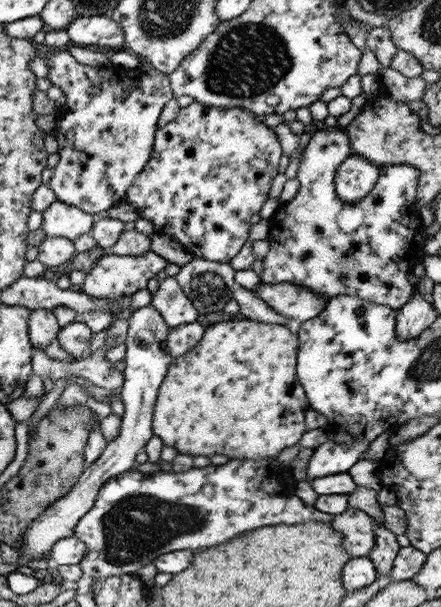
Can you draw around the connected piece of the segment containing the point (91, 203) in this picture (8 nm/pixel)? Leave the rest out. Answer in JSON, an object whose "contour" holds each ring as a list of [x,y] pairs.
{"contour":[[[67,48],[48,54],[45,64],[49,67],[47,80],[51,81],[53,87],[60,87],[66,98],[62,114],[57,120],[57,136],[54,136],[59,143],[60,159],[47,185],[59,201],[78,206],[83,212],[99,217],[119,202],[125,201],[127,189],[151,158],[155,133],[159,130],[159,114],[165,104],[175,97],[170,80],[167,74],[148,65],[141,70],[123,70],[115,65],[104,69],[85,66],[79,64]]]}

